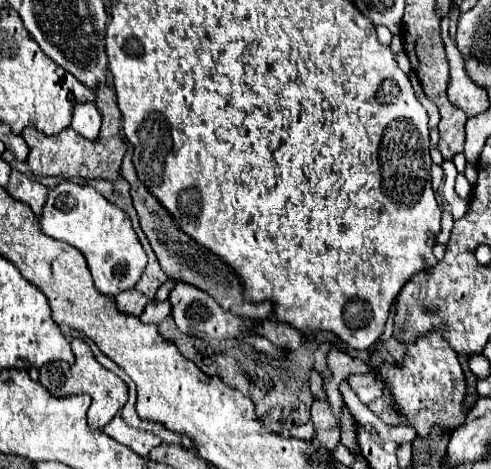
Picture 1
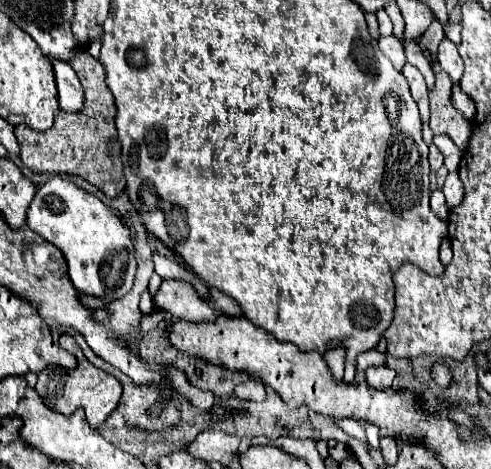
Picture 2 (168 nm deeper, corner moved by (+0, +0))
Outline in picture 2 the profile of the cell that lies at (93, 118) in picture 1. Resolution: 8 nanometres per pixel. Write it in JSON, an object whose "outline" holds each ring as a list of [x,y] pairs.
{"outline":[[[51,60],[51,62],[53,62],[57,90],[59,90],[59,106],[71,114],[81,112],[85,104],[83,102],[85,94],[75,70],[67,62],[61,62],[61,60]]]}

